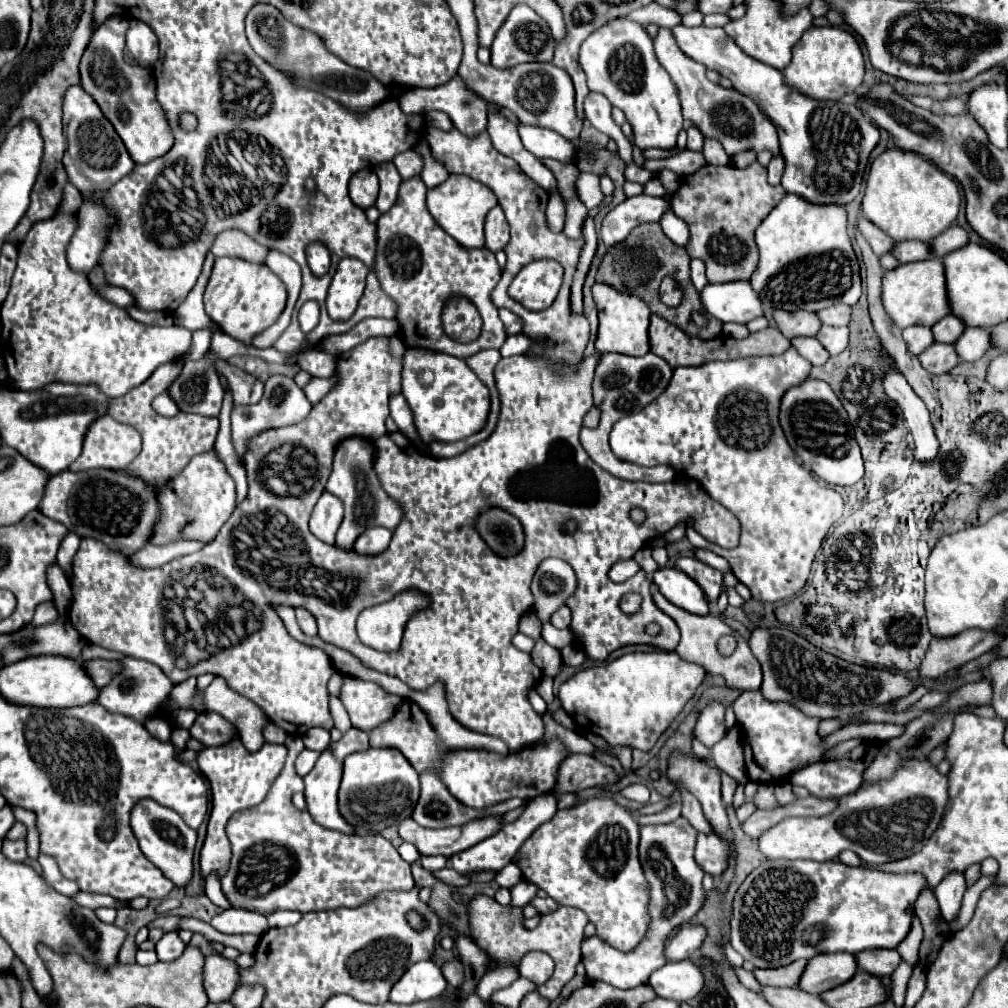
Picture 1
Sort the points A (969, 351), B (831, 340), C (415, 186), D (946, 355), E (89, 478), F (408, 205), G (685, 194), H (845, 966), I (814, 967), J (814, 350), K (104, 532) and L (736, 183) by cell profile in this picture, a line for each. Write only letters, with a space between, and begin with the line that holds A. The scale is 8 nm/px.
A
B
C F
D
E K
G L
H I
J

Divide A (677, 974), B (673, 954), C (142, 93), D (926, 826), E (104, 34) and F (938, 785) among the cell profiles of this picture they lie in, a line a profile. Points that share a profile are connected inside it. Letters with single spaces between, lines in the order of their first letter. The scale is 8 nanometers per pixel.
A
B
C E
D F

